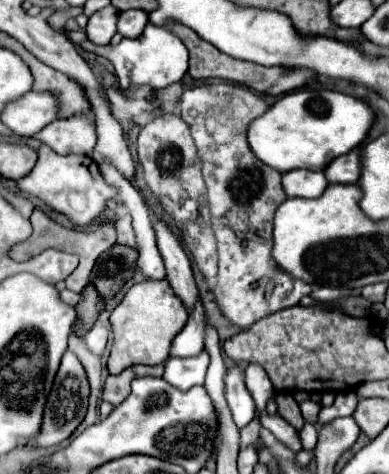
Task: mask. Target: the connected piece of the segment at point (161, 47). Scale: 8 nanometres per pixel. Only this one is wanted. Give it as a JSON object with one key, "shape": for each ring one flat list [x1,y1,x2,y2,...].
{"shape":[[148,24,144,28,144,34,136,40,122,40,118,46,94,46,89,40,84,41,80,46,90,52,102,54,104,58,108,58,114,68,116,68,116,76,118,76,118,86,120,90,128,90,134,86,152,86,152,88,166,88,174,82,180,82,182,76,188,70,188,50,182,44,182,40,170,32,164,26,154,26]]}

